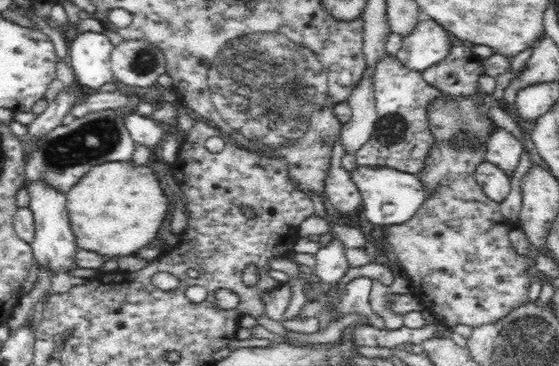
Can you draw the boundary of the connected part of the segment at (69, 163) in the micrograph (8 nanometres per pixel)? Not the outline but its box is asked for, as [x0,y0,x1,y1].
[25,98,154,194]

